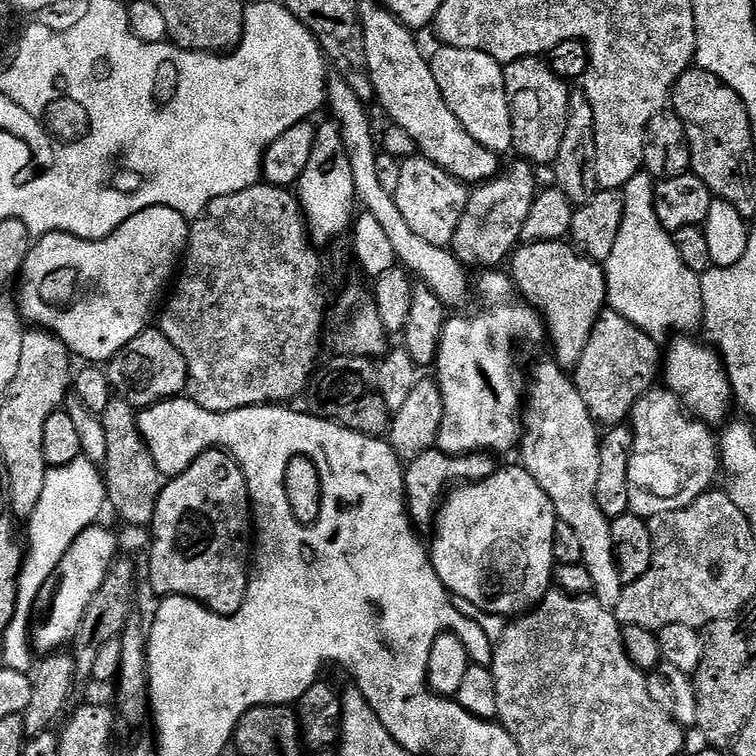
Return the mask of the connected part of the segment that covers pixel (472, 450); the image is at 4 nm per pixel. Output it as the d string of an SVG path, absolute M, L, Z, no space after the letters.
M500 270L483 273L478 286L476 282L473 300L465 308L465 314L453 315L444 325L434 363L434 376L439 381L444 399L437 447L448 455L497 454L515 444L517 447L522 436L518 427L522 416L522 388L516 385L516 372L492 349L491 334L470 317L488 318L491 330L511 336L522 345L521 356L531 362L543 357L542 347L547 347L548 335L543 316L517 290L511 275L502 273Z

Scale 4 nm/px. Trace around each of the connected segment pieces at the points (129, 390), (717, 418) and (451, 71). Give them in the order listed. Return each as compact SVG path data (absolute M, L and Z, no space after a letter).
M149 326L142 335L134 338L117 356L106 364L106 375L113 393L127 400L133 408L143 410L162 400L175 397L185 387L186 369L184 360L159 327Z
M676 334L671 337L672 342L662 360L662 382L665 389L674 393L683 407L697 419L709 426L723 425L728 414L734 393L732 383L729 382L728 371L723 365L718 352L709 345L705 346L690 338L688 334Z
M443 45L437 49L434 54L431 53L429 68L451 112L480 145L497 154L508 152L513 147L512 109L506 92L503 65L485 51Z

